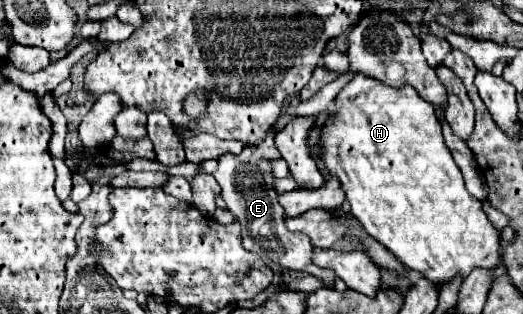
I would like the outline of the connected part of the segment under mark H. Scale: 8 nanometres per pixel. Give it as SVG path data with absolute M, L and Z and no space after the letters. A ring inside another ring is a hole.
M353 73L353 79L335 97L335 111L321 127L317 153L327 171L341 181L351 215L405 267L443 285L457 273L467 277L475 267L493 269L499 265L499 233L483 213L481 201L465 189L463 173L443 139L441 123L435 117L433 107L409 85L393 89L373 77Z

